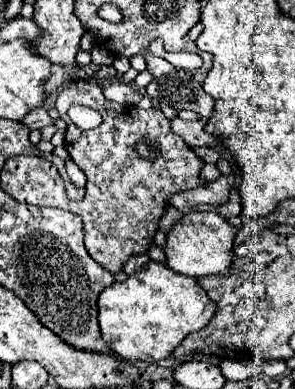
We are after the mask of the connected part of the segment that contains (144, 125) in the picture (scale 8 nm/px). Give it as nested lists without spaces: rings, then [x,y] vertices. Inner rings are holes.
[[[77,81],[71,83],[67,89],[63,89],[57,95],[55,103],[57,111],[61,113],[61,119],[67,123],[65,131],[65,149],[69,151],[71,159],[83,169],[87,177],[85,185],[85,199],[81,203],[81,219],[85,223],[85,247],[89,255],[105,267],[109,273],[121,273],[123,263],[133,255],[133,253],[147,253],[153,235],[157,231],[159,219],[167,207],[167,201],[173,193],[201,187],[205,181],[199,179],[199,171],[203,167],[203,161],[189,149],[189,145],[171,131],[169,119],[159,111],[159,109],[137,109],[129,105],[119,105],[109,99],[105,99],[103,89],[97,83],[91,81]],[[71,105],[87,105],[103,117],[103,123],[97,129],[91,131],[81,131],[75,127],[75,123],[67,117],[67,109]]]

